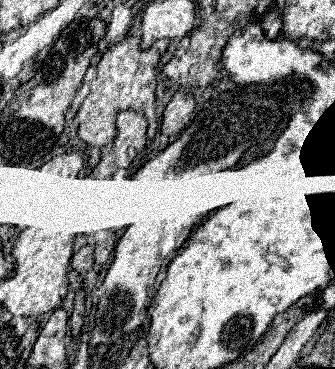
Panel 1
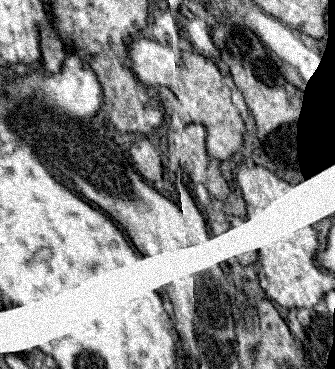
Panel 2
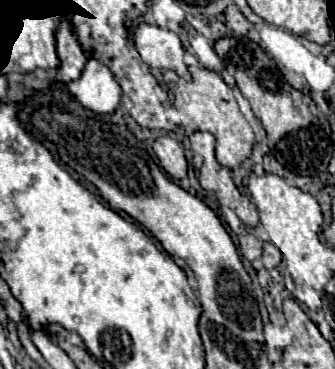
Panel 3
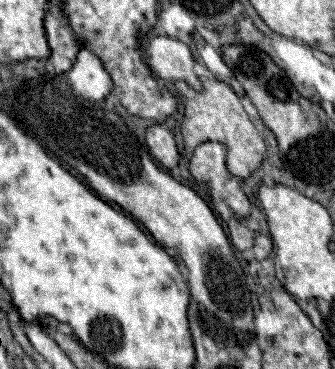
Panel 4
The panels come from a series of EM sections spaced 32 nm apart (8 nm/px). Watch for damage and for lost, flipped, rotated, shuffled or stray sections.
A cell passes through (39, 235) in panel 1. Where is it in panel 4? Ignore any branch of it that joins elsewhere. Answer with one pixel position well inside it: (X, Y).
(301, 228)

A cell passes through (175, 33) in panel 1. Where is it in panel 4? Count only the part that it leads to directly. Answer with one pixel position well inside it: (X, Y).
(173, 61)

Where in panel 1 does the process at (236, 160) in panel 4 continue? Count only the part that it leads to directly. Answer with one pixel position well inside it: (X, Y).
(126, 77)

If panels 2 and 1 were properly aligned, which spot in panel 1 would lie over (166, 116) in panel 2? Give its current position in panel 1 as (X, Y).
(156, 68)

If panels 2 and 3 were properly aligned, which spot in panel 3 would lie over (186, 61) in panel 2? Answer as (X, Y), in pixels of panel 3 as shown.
(191, 75)

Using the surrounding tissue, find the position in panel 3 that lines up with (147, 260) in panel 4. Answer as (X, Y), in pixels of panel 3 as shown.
(156, 270)

